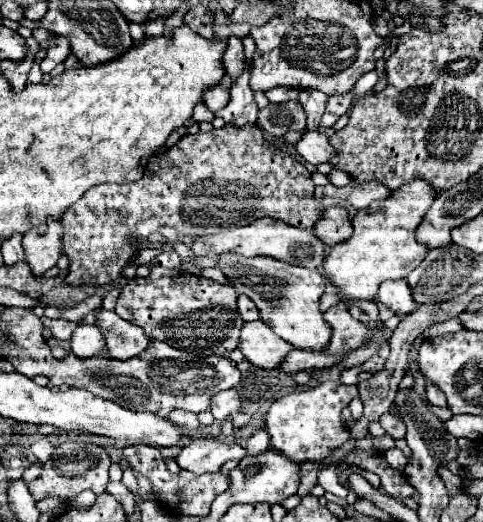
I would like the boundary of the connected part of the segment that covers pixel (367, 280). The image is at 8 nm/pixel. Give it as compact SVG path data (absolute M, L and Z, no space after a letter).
M412 181L398 187L390 199L374 205L366 211L358 211L352 219L354 233L350 239L336 243L330 255L324 259L324 273L330 277L338 295L354 299L374 301L378 287L386 279L406 279L426 257L428 249L416 243L414 231L424 219L434 201L434 187L426 181Z

